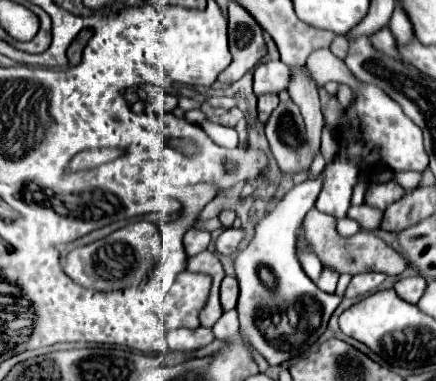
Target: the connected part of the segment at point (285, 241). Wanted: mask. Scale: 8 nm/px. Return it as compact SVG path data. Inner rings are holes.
M316 175L312 179L306 179L304 183L292 187L290 193L286 193L286 197L282 201L278 201L278 205L274 207L274 211L270 211L264 219L260 219L260 223L256 225L256 235L250 241L250 245L246 249L242 249L236 255L234 267L236 267L236 279L240 283L240 297L238 297L238 313L240 313L240 331L246 337L246 341L270 363L270 365L280 365L296 355L288 355L288 353L302 353L308 351L310 345L314 345L318 341L318 337L326 331L328 327L328 319L334 313L334 309L340 305L340 297L338 295L328 295L324 291L320 291L318 287L314 287L314 283L308 279L308 275L302 271L300 261L296 257L296 235L298 229L302 225L304 215L314 207L318 193L322 189L322 175ZM260 267L268 267L274 275L276 275L276 285L274 289L268 289L260 277L258 277L258 269ZM266 311L286 311L288 315L294 313L294 323L292 325L292 335L282 339L284 347L276 347L272 345L264 333L258 329L258 317Z

